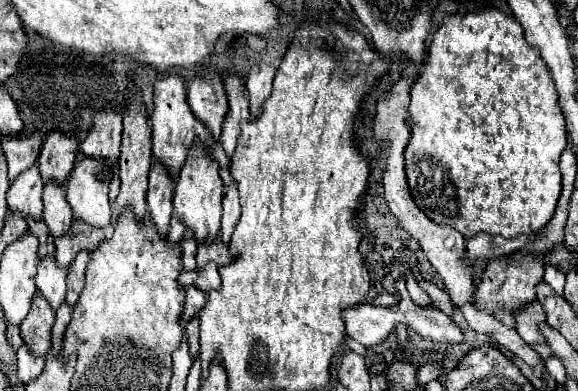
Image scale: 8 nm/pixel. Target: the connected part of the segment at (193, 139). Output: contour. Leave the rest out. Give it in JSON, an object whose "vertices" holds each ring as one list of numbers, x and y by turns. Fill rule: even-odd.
{"vertices":[[169,75,165,79,159,79,155,81,153,85,153,103,155,103,155,109,153,109,153,115,151,115,151,129,153,129,153,155,157,161,161,161,169,173,173,177,177,177,177,173,181,171,183,163,185,163,185,157,187,157,187,151,191,149,191,145,195,145,197,141,205,143,215,159,219,161,221,167,229,167,231,163,231,157,223,151,221,143,215,141,211,135,209,135,209,129,193,115,189,103,187,103,187,89,185,89,185,81,181,75]]}

